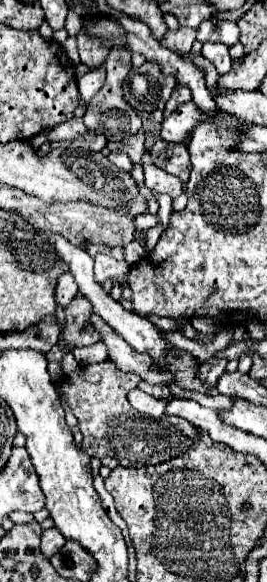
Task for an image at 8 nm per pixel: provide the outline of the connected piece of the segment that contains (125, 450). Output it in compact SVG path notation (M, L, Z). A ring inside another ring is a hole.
M109 359L97 365L79 365L63 379L61 393L79 421L83 433L81 447L87 455L99 459L109 455L119 459L123 467L157 465L181 455L191 443L195 443L197 433L187 419L173 415L153 419L133 413L133 407L127 401L127 393L137 385L137 381L137 375L117 369L117 365Z

